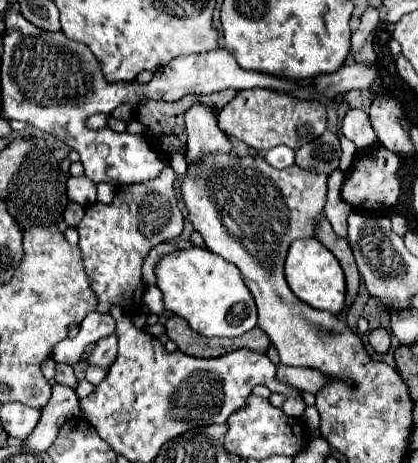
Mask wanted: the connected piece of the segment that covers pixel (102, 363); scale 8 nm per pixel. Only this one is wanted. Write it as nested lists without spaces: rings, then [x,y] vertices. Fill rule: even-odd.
[[[108,335],[108,337],[102,337],[90,355],[84,357],[84,363],[88,367],[96,365],[96,367],[102,367],[102,369],[108,369],[112,363],[114,363],[114,357],[116,357],[116,347],[118,347],[118,339],[116,335]]]

